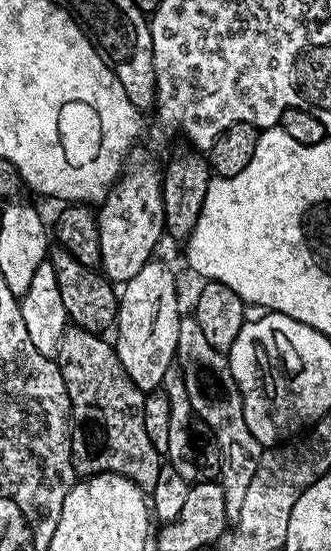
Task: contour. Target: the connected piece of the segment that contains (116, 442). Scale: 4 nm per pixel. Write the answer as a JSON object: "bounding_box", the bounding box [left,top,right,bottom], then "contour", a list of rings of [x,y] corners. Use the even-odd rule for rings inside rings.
{"bounding_box":[55,326,163,490],"contour":[[[76,326],[66,327],[61,339],[61,348],[55,357],[61,366],[63,382],[67,386],[71,417],[69,448],[73,451],[73,471],[81,478],[97,476],[100,472],[114,472],[135,482],[143,490],[151,490],[155,482],[159,482],[163,456],[155,450],[155,446],[151,446],[151,438],[147,438],[146,393],[140,392],[131,382],[131,378],[127,378],[117,357],[116,347],[110,341],[108,344],[105,339],[104,335],[96,332],[88,332]]]}

